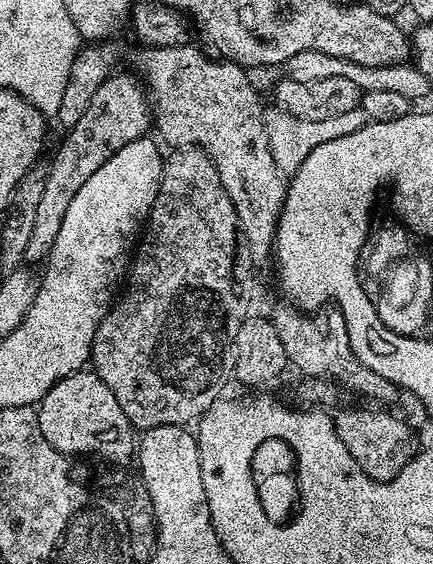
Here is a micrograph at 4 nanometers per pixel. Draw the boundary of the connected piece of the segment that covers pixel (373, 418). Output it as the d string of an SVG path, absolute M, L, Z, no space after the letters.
M349 407L346 411L336 412L333 424L339 433L339 441L347 445L347 453L355 457L357 464L372 479L394 479L403 469L403 465L410 463L417 455L417 439L413 436L412 429L399 416L389 412L392 410L365 407Z

